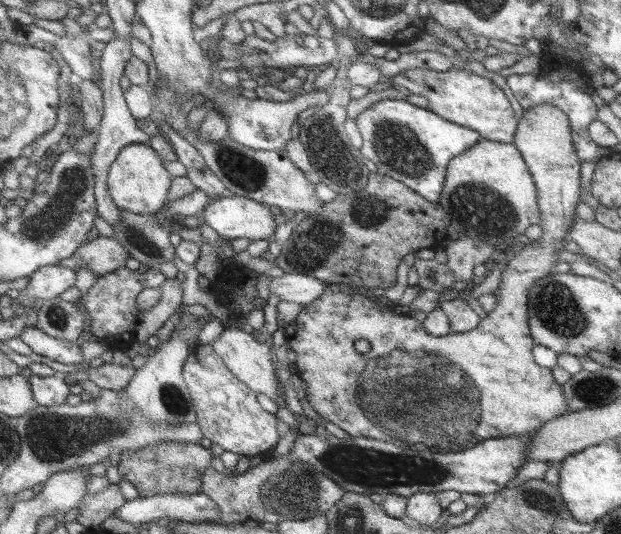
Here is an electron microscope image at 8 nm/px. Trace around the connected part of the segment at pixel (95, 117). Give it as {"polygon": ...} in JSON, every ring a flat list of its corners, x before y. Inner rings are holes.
{"polygon":[[85,80,80,84,82,110,84,112,85,135,100,132,104,119,106,100,103,87,99,82]]}

